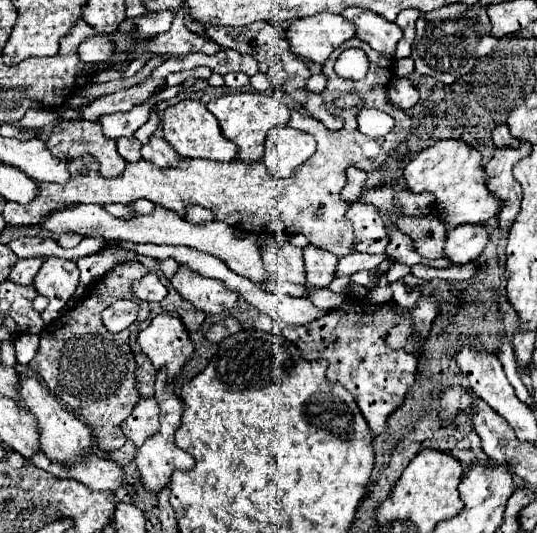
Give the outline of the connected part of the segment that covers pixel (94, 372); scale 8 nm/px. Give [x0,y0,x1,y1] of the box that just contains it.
[31,261,149,451]

